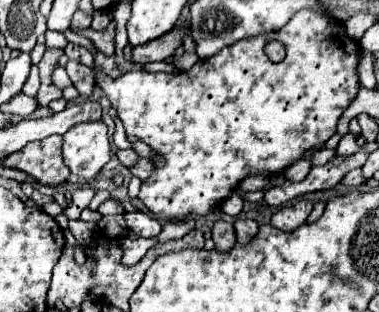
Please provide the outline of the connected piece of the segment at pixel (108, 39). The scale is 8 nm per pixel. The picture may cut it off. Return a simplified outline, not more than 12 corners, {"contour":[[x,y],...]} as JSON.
{"contour":[[115,21],[103,31],[73,29],[94,43],[98,51],[115,53]]}

